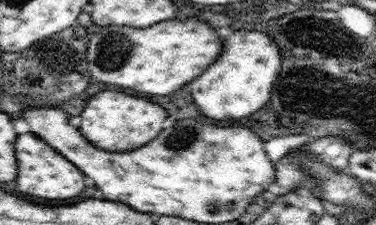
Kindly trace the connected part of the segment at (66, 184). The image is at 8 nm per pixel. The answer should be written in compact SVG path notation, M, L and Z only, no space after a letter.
M24 133L18 135L16 139L16 159L18 159L18 189L24 193L28 191L28 195L36 195L42 199L70 199L76 197L78 193L84 191L84 175L82 171L78 171L78 167L74 167L70 161L66 161L62 155L58 155L58 151L54 151L50 145L42 143L42 139L38 139L34 133Z

